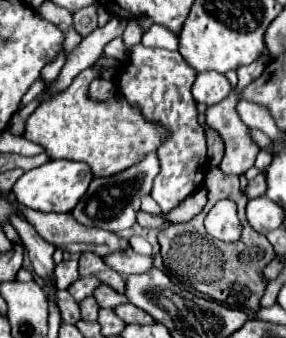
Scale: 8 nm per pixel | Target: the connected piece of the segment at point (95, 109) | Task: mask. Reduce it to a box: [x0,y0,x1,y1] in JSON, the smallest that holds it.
[25,55,167,177]

